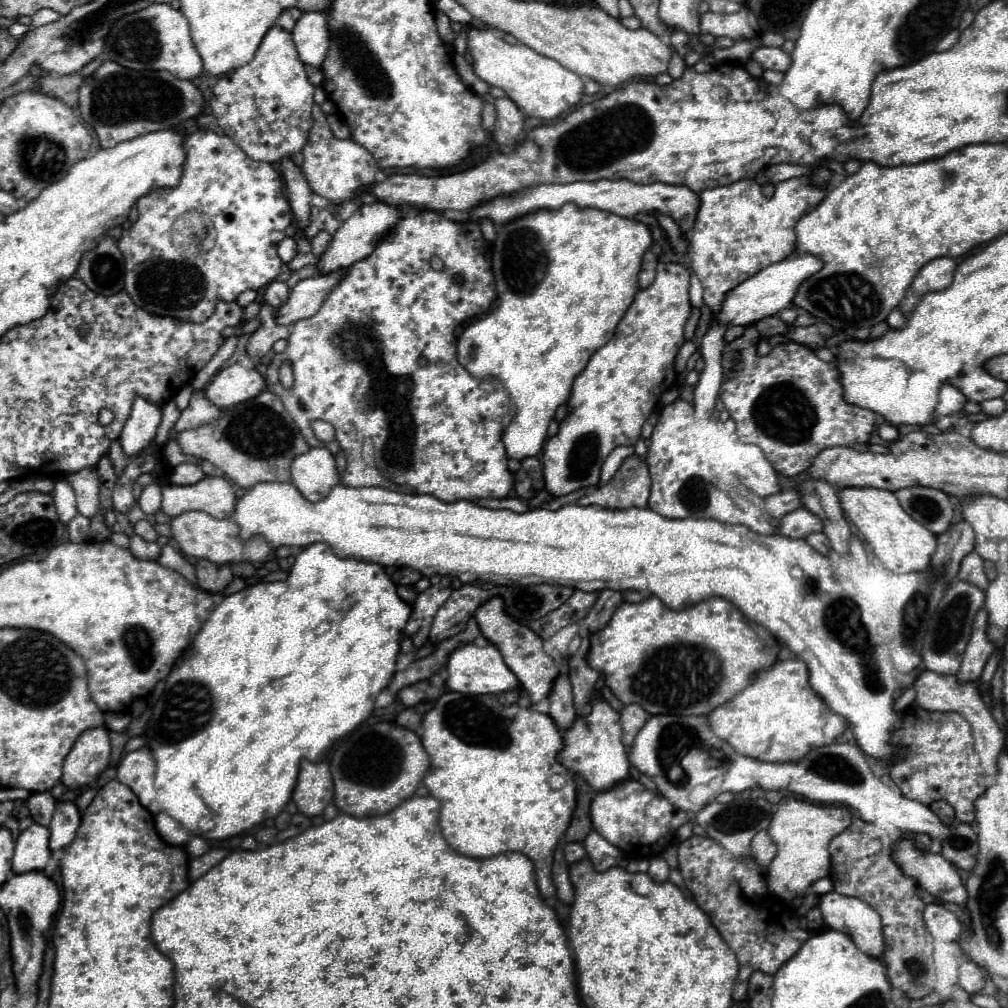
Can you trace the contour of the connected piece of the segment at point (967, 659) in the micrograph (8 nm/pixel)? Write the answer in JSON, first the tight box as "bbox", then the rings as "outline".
{"bbox":[958,609,996,681],"outline":[[[980,609],[974,619],[972,639],[964,651],[958,679],[960,681],[976,681],[982,675],[984,665],[988,663],[988,657],[992,657],[994,651],[996,651],[996,643],[988,639],[988,611]]]}

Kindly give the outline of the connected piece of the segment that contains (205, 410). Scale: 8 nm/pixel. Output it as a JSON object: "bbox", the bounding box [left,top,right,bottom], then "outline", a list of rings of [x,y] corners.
{"bbox":[170,391,220,437],"outline":[[[196,391],[190,399],[190,405],[182,411],[176,427],[170,431],[170,435],[174,437],[176,433],[184,431],[184,429],[194,429],[194,427],[200,427],[200,425],[206,425],[206,423],[212,423],[220,417],[220,409],[214,407],[202,391]]]}

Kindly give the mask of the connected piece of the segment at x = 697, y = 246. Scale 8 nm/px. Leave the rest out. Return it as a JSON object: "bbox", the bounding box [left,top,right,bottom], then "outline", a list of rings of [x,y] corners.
{"bbox":[690,177,826,311],"outline":[[[794,177],[788,181],[782,181],[776,185],[776,191],[772,199],[764,199],[762,189],[756,181],[742,179],[732,185],[724,187],[714,187],[714,189],[704,189],[700,193],[702,205],[700,205],[700,215],[696,221],[696,227],[690,233],[690,269],[692,273],[698,275],[704,287],[704,303],[712,309],[718,311],[724,295],[742,283],[744,279],[756,275],[760,269],[778,263],[786,259],[790,253],[794,253],[796,247],[796,235],[794,235],[794,225],[796,221],[812,211],[826,195],[826,187],[816,187],[810,177]]]}

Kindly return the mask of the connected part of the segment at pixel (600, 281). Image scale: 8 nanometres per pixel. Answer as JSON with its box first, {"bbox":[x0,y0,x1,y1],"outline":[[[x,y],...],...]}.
{"bbox":[458,203,652,461],"outline":[[[566,203],[556,211],[538,209],[528,213],[528,217],[500,225],[492,251],[492,271],[500,305],[462,331],[458,337],[458,363],[476,379],[498,379],[508,391],[514,403],[514,419],[502,435],[508,457],[520,461],[542,451],[548,423],[558,405],[568,401],[580,369],[612,337],[620,317],[624,317],[624,309],[632,305],[632,297],[638,293],[642,255],[650,245],[652,233],[644,223],[594,207],[580,209],[574,203]]]}

